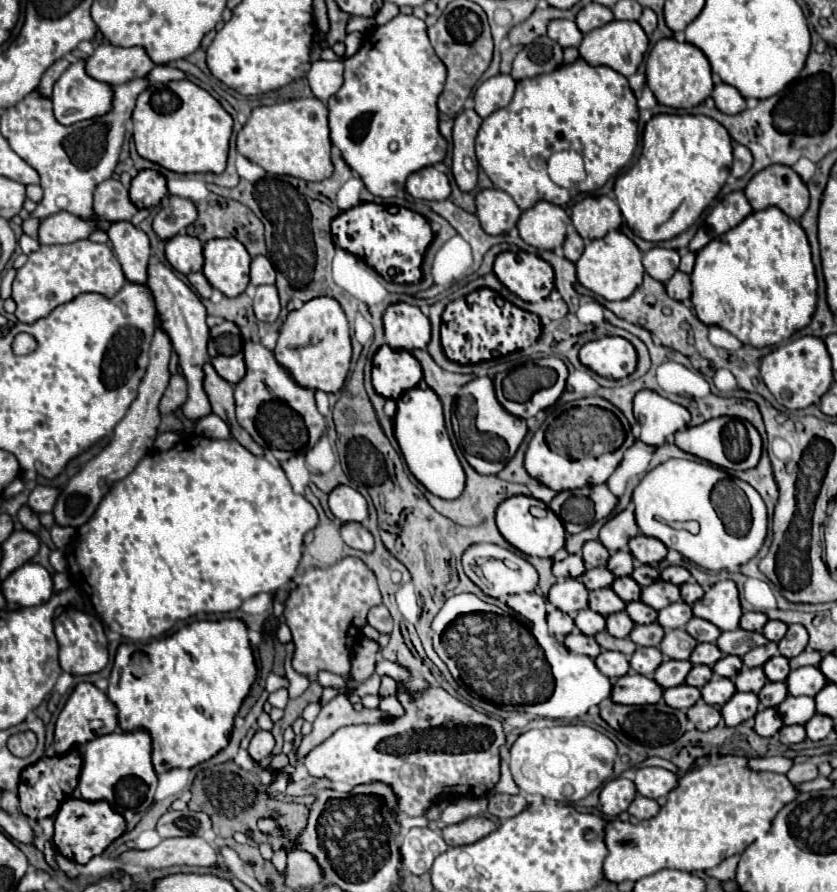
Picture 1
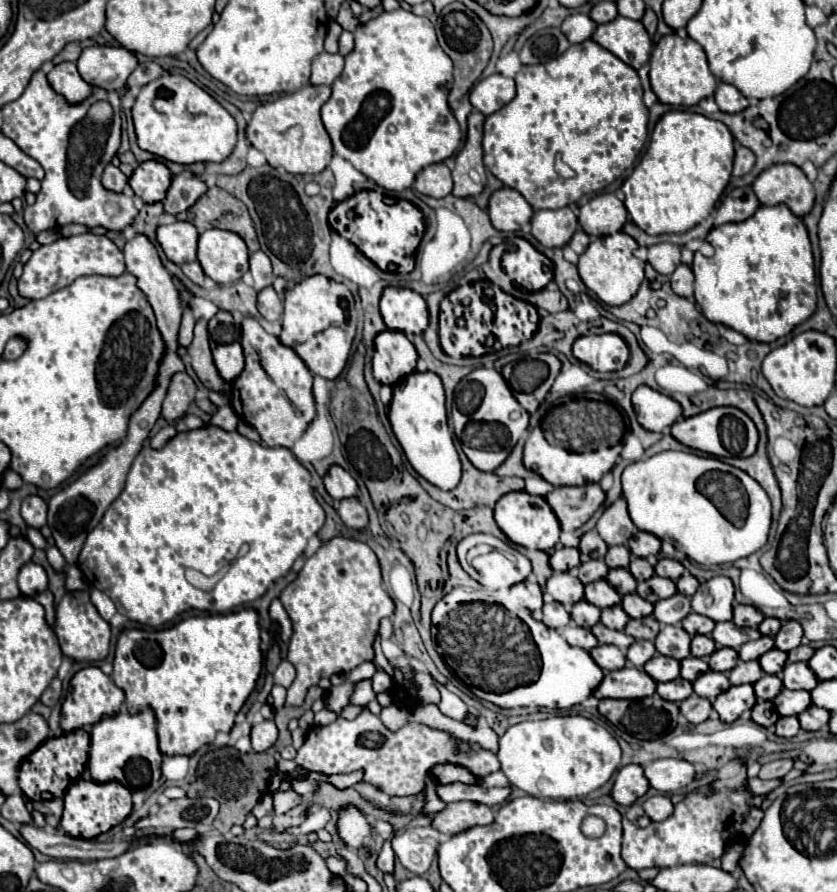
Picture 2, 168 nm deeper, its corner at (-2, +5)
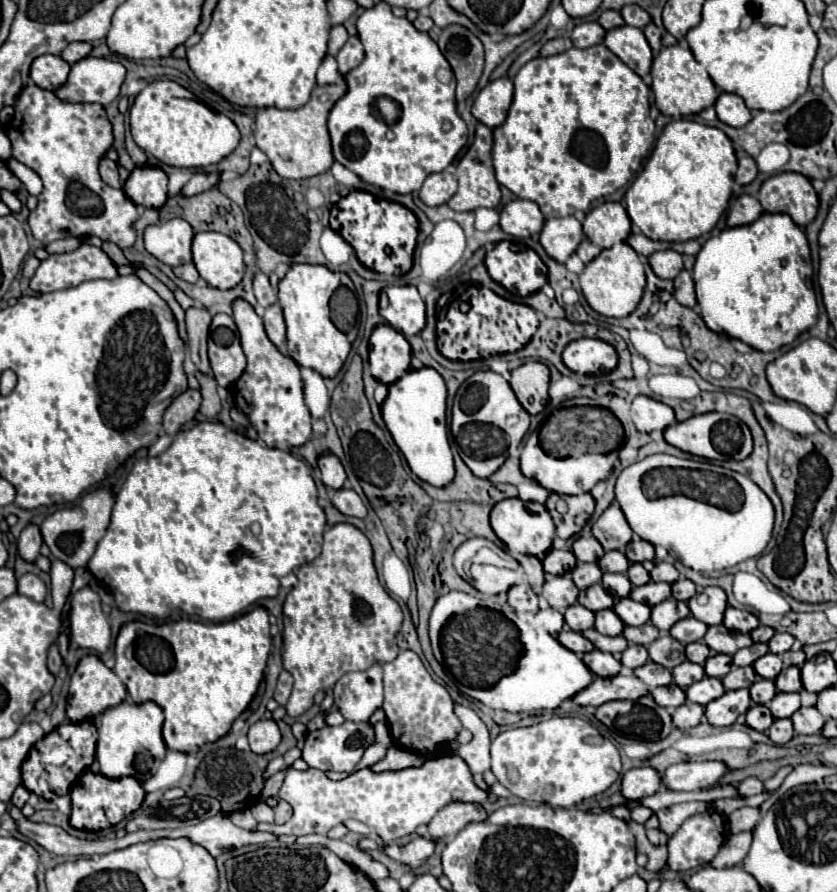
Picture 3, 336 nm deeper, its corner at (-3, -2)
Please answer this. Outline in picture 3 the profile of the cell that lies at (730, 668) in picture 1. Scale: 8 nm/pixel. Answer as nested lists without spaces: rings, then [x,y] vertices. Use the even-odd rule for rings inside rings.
[[[710,654],[704,664],[704,672],[712,678],[724,678],[730,672],[730,664],[732,658],[728,654]]]

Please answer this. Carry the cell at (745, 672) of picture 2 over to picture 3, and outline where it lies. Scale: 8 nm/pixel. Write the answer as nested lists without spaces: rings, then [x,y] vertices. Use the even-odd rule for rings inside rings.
[[[732,666],[732,670],[724,676],[722,684],[726,690],[738,690],[738,688],[750,688],[756,680],[756,674],[754,674],[754,668],[752,666]]]

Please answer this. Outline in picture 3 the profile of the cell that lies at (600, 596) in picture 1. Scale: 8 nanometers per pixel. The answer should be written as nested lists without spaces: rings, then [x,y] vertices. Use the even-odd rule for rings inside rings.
[[[594,584],[578,594],[578,604],[582,604],[584,608],[588,608],[592,612],[598,612],[604,608],[612,608],[614,598],[610,594],[606,594],[606,590],[602,590],[602,584]]]

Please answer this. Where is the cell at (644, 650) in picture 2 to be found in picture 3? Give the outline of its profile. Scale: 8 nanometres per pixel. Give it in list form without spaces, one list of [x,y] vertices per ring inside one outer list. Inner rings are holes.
[[[628,644],[628,648],[622,652],[622,666],[626,668],[638,668],[648,662],[648,650],[640,644]]]

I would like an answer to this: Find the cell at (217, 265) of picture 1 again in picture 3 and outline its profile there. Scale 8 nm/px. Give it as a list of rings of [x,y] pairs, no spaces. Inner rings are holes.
[[[198,232],[192,240],[194,266],[214,288],[234,288],[244,276],[242,248],[226,234]]]

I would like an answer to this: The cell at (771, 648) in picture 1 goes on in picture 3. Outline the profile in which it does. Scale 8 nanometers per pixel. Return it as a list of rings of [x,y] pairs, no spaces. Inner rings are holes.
[[[752,644],[752,646],[748,646],[748,648],[738,650],[738,652],[732,656],[732,662],[734,662],[736,666],[750,666],[750,664],[754,664],[760,656],[764,656],[764,654],[768,654],[768,652],[770,652],[770,650],[768,650],[766,644]]]

